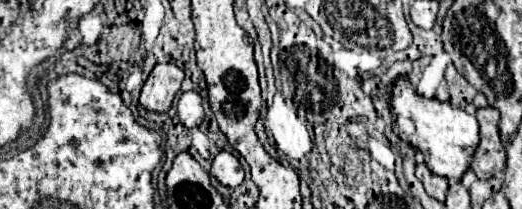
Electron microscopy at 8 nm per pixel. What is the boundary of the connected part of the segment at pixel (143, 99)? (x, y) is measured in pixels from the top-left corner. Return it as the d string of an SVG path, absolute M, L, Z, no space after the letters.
M157 64L147 82L143 84L139 104L145 110L153 112L167 112L173 104L175 94L181 90L183 82L183 70L175 64Z

